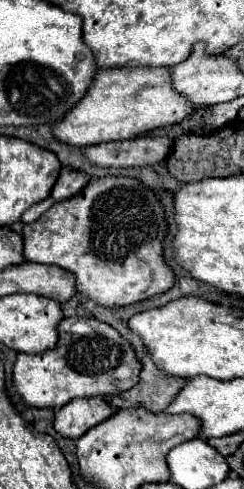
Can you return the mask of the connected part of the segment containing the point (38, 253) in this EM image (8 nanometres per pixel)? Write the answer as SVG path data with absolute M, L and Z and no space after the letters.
M98 177L92 179L80 193L70 199L54 203L34 223L24 223L24 257L34 263L48 263L68 269L76 275L76 289L84 297L104 305L122 307L132 305L154 295L168 291L176 277L164 261L164 237L168 235L168 223L164 207L158 195L134 177Z

